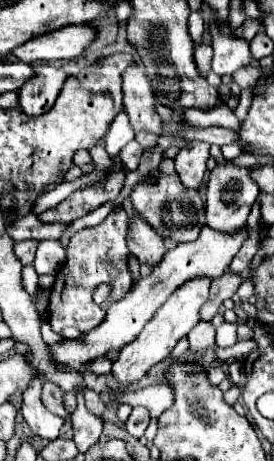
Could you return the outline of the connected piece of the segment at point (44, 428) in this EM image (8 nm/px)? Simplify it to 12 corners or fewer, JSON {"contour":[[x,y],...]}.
{"contour":[[42,380],[22,394],[22,414],[32,434],[54,440],[62,418],[40,402]]}

